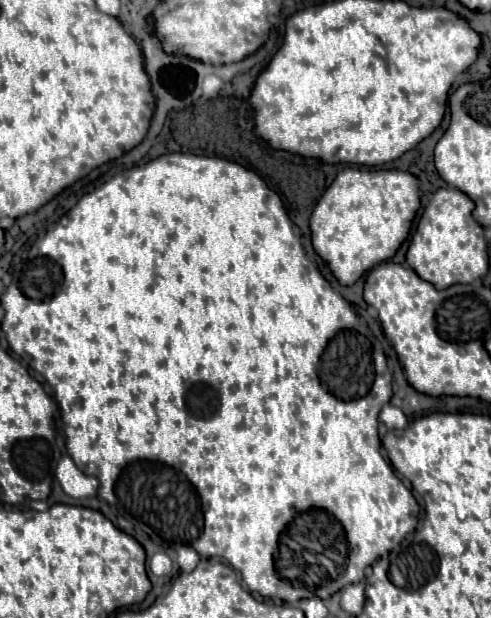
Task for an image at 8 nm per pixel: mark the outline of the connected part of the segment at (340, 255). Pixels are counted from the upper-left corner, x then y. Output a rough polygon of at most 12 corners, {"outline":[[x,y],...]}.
{"outline":[[346,168],[310,216],[342,286],[396,254],[418,180]]}

